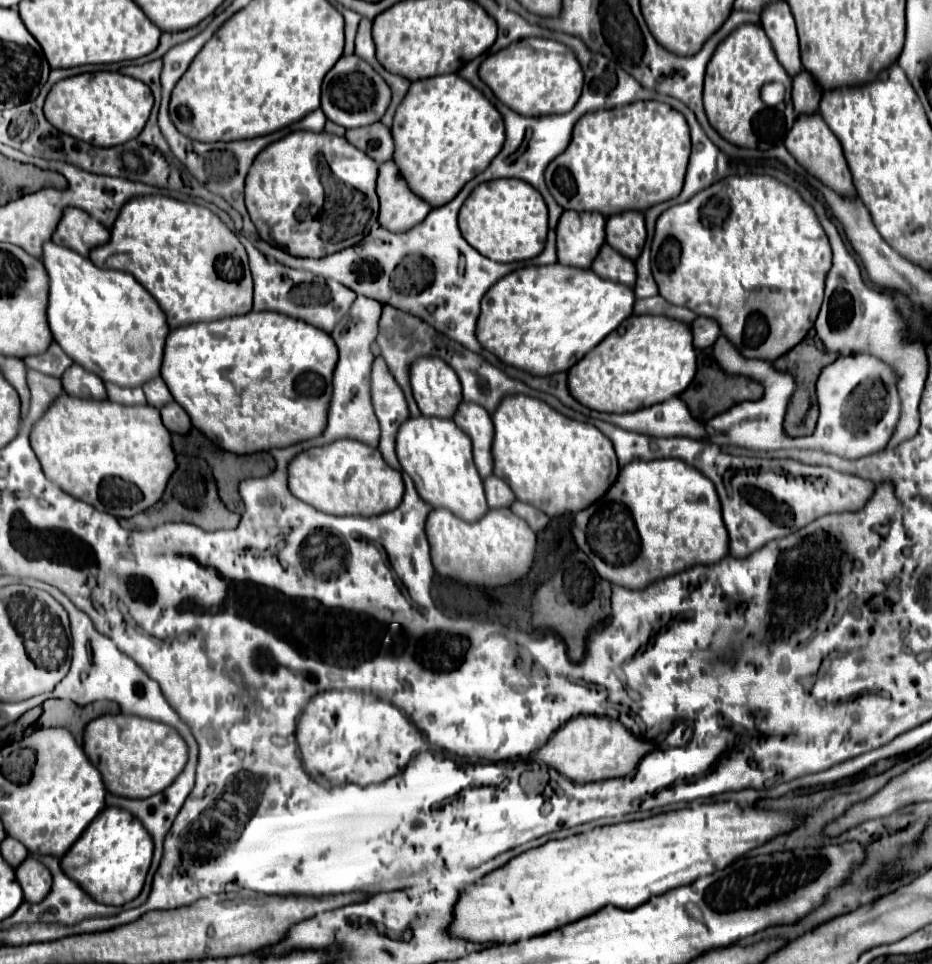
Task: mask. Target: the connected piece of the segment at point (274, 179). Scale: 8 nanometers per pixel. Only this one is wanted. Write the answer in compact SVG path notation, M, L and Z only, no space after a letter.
M294 131L276 143L268 145L256 155L252 169L246 177L244 197L248 215L262 241L280 247L296 257L324 257L334 253L334 243L324 243L320 239L318 213L324 205L324 191L316 171L316 155L324 155L328 167L334 175L348 187L362 191L366 197L374 197L378 165L364 151L358 151L344 137L330 135L326 131Z

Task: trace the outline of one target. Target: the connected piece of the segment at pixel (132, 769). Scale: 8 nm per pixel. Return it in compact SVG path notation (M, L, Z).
M104 715L90 721L84 731L82 747L100 769L106 791L128 799L162 793L180 775L188 759L186 743L176 729L136 715Z

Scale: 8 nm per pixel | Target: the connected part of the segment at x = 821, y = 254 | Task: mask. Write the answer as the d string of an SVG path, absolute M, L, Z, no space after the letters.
M734 175L734 177L724 179L722 183L714 183L708 189L696 193L690 201L670 207L668 211L664 211L658 217L656 235L652 241L652 273L658 283L660 295L668 303L690 307L696 315L704 315L704 317L718 321L722 335L726 335L732 341L732 345L736 345L740 355L746 359L774 361L780 355L788 353L792 347L796 347L806 337L806 333L812 329L816 315L820 311L822 297L824 297L826 273L828 273L830 265L832 265L830 243L828 243L828 237L826 237L822 225L818 223L814 209L808 203L804 203L804 199L794 189L790 189L788 185L776 181L768 175Z

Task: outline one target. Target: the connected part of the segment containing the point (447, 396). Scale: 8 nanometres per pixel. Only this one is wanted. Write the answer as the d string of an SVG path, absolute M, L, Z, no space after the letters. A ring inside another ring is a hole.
M416 359L410 369L410 383L414 399L426 417L452 417L462 401L458 375L442 359Z

